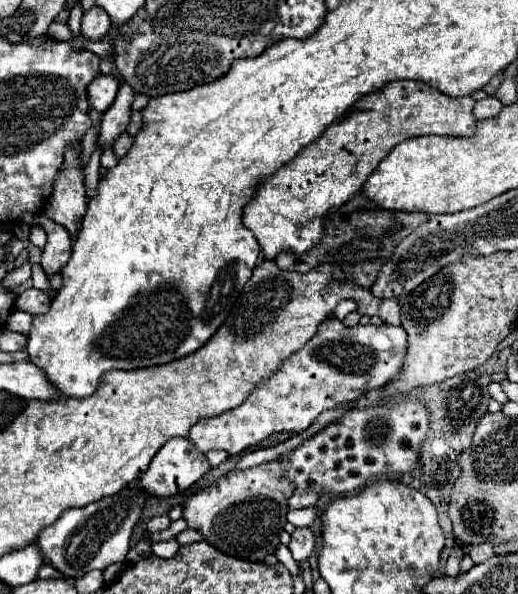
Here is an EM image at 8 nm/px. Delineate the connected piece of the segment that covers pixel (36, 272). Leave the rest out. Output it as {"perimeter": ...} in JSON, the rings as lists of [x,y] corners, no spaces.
{"perimeter":[[[33,265],[33,273],[31,273],[31,281],[33,281],[33,287],[39,287],[39,289],[45,289],[45,291],[49,291],[51,295],[53,295],[53,291],[51,291],[51,287],[49,287],[49,283],[47,283],[47,275],[45,275],[45,271],[43,271],[43,267],[41,265]]]}

